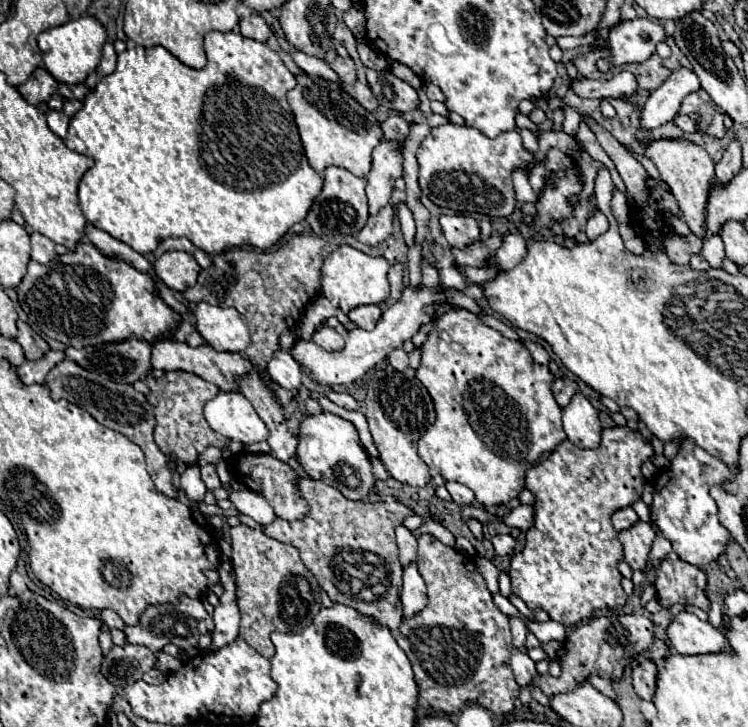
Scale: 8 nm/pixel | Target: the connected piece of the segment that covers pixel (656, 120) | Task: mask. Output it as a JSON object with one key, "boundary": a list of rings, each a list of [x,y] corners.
{"boundary":[[[689,68],[673,70],[669,80],[665,80],[657,90],[653,90],[649,100],[641,108],[641,128],[653,130],[665,122],[671,122],[679,114],[681,100],[689,92],[697,92],[699,88],[701,88],[699,78],[693,70]]]}

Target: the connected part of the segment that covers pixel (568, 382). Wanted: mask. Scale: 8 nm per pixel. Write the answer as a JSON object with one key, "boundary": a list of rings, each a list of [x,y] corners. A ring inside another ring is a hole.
{"boundary":[[[559,378],[553,384],[553,394],[555,394],[559,406],[563,406],[563,408],[569,404],[569,400],[573,398],[573,394],[577,394],[577,390],[579,390],[579,386],[571,378]]]}

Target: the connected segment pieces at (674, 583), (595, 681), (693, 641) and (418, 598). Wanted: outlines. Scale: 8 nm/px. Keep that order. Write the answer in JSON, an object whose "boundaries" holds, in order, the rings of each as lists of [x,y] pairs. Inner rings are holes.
{"boundaries":[[[[663,558],[655,576],[657,600],[663,608],[671,604],[695,604],[701,610],[709,610],[707,598],[707,574],[679,558]]],[[[591,676],[589,682],[591,682],[599,692],[603,692],[605,696],[617,700],[617,694],[615,694],[615,690],[613,690],[613,686],[611,686],[611,680],[605,680],[605,678],[599,678],[599,676]]],[[[681,612],[667,628],[671,646],[679,654],[709,654],[731,652],[723,630],[713,628],[709,622],[699,620],[691,612]]],[[[411,562],[403,570],[403,588],[401,588],[401,602],[403,602],[403,616],[415,616],[427,606],[427,592],[425,582],[417,570],[417,564]]]]}

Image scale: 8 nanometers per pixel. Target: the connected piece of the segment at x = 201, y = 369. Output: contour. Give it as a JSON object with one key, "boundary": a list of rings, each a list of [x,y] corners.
{"boundary":[[[173,338],[167,340],[155,340],[151,344],[151,366],[163,372],[169,370],[185,370],[185,372],[193,372],[201,378],[205,378],[207,382],[213,382],[215,386],[219,386],[221,390],[233,390],[233,374],[245,374],[245,370],[253,370],[255,366],[249,362],[249,358],[243,358],[241,354],[231,354],[231,352],[217,352],[211,346],[199,346],[193,348],[187,342],[177,342]]]}

